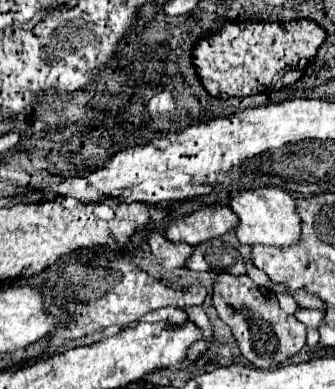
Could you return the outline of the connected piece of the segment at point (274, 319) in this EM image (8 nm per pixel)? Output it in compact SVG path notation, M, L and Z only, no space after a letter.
M218 275L212 289L212 301L220 319L232 329L240 353L254 367L276 369L306 345L306 327L294 315L288 315L278 307L278 299L274 293L264 287L258 287L246 275Z

